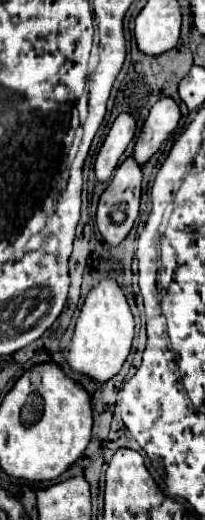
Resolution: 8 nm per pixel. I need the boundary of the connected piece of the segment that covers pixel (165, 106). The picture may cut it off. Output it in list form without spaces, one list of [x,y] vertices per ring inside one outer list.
[[[164,97],[160,99],[152,109],[148,119],[144,121],[142,133],[136,139],[132,157],[138,161],[138,165],[144,165],[158,149],[160,145],[174,133],[180,121],[180,107],[174,99]]]

